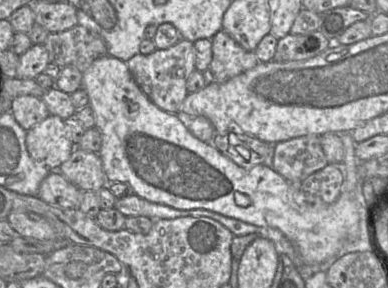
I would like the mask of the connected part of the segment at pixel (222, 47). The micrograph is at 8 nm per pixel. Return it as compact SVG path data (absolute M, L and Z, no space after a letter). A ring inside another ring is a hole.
M224 30L217 32L211 41L212 60L209 69L214 76L213 82L226 82L259 63L254 52L246 51Z

